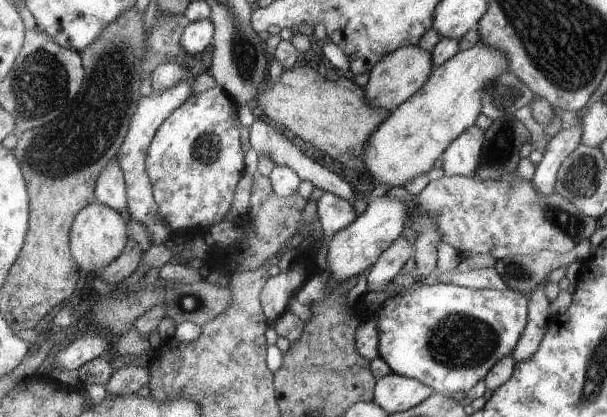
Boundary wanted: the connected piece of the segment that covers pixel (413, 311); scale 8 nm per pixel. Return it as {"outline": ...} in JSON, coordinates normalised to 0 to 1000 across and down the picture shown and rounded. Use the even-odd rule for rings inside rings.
{"outline":[[[692,674],[646,712],[629,715],[621,743],[616,763],[624,801],[623,844],[644,892],[695,914],[733,947],[748,947],[774,938],[820,863],[848,839],[870,775],[871,724],[863,705],[842,693],[771,693],[745,679],[703,683]]]}

